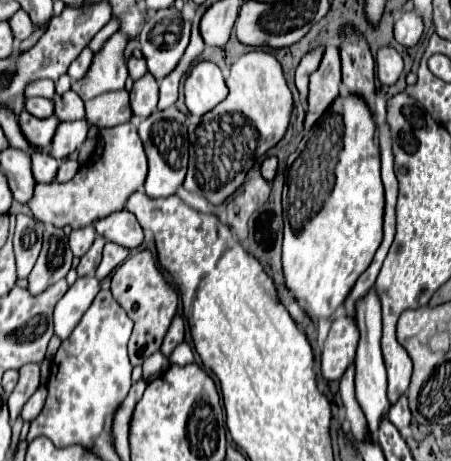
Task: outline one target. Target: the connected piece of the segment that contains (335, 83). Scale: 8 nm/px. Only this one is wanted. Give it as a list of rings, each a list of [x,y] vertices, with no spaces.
[[[326,46],[322,62],[314,74],[310,74],[310,94],[308,94],[308,112],[306,126],[318,122],[318,118],[328,110],[330,102],[338,98],[342,84],[340,72],[340,56],[338,46]]]

